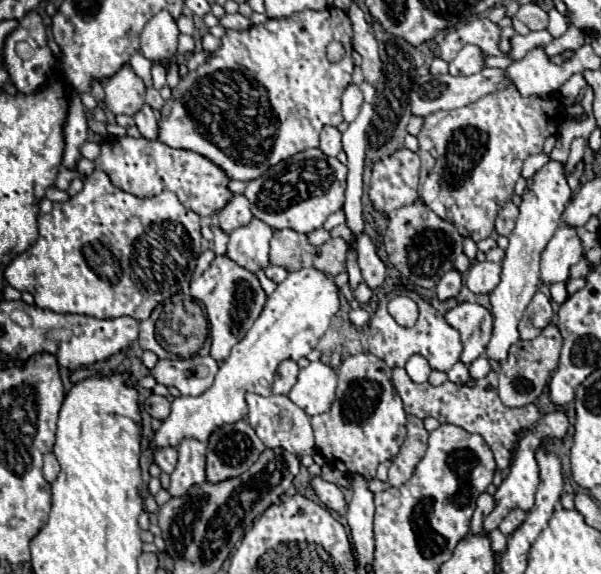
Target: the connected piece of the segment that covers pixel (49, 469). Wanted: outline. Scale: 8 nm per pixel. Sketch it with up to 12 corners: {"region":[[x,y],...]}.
{"region":[[52,452],[44,456],[44,478],[54,482],[60,464]]}

